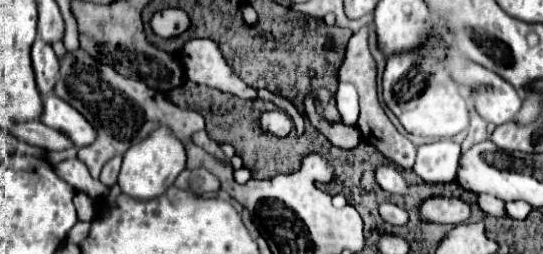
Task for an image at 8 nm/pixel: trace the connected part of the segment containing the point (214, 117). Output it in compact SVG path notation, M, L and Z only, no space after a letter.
M186 84L186 86L180 86L180 88L172 90L172 92L168 92L168 100L178 104L180 108L194 108L196 112L200 112L206 118L206 130L208 130L210 138L216 140L216 142L222 142L222 144L232 144L236 148L236 152L240 152L240 156L244 160L244 166L252 170L252 178L272 178L276 174L290 174L294 170L300 170L300 160L310 150L314 150L314 138L298 138L298 140L294 140L292 134L286 136L286 138L278 138L278 136L262 130L260 122L254 118L254 102L240 100L240 98L236 98L232 94L222 94L222 92L212 90L208 86Z

